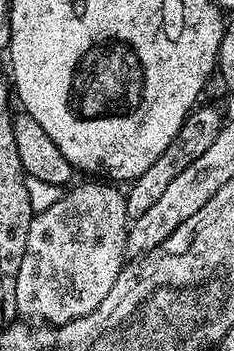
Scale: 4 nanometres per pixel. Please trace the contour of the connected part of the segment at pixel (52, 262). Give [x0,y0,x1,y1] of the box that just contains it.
[16,180,128,327]

